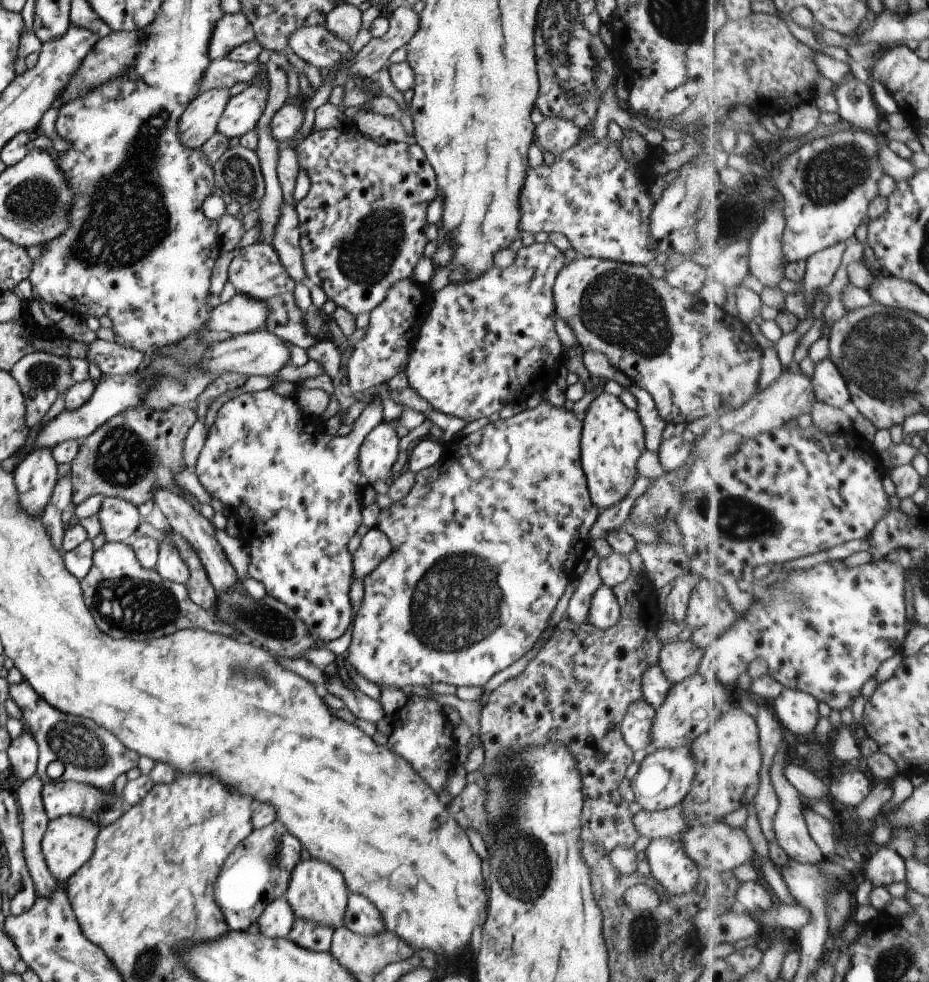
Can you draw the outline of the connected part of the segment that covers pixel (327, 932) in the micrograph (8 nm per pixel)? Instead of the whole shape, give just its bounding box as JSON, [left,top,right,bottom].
[286,919,331,953]

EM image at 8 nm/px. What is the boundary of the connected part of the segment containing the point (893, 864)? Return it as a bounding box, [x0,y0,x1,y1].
[863,846,906,888]

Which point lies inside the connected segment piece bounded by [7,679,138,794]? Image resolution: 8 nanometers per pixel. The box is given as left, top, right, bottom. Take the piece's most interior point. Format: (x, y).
(70, 748)

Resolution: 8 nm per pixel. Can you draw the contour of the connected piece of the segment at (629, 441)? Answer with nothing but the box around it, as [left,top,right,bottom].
[579,393,644,511]

